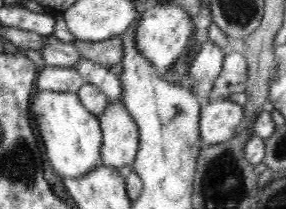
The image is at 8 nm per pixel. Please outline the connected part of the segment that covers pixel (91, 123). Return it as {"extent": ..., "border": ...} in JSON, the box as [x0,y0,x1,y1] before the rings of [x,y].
{"extent":[30,91,102,178],"border":[[[39,91],[30,109],[38,125],[36,129],[44,142],[46,159],[54,171],[64,178],[80,178],[99,166],[102,128],[99,117],[92,114],[73,92]]]}

